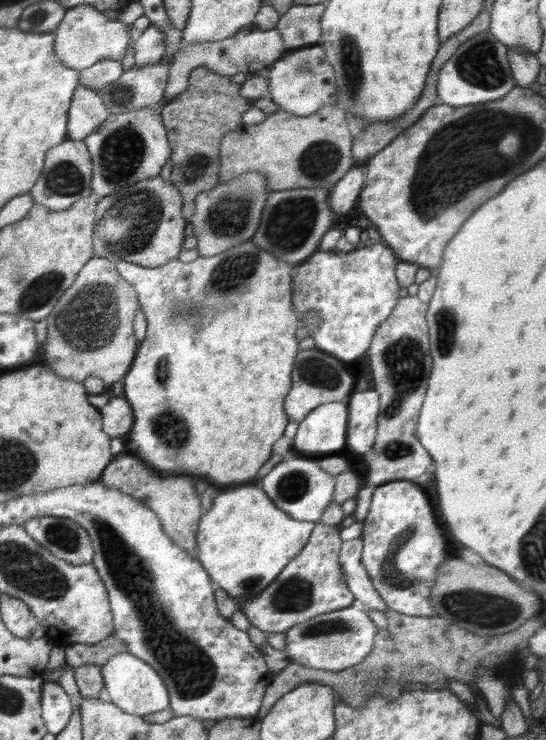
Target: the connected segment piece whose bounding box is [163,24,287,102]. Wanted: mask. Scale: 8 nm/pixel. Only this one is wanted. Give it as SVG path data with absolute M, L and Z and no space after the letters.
M254 24L240 29L234 36L221 41L184 44L180 52L174 55L173 62L169 66L169 79L163 96L170 102L184 92L188 86L188 76L196 66L206 66L210 71L216 72L216 74L224 74L224 76L232 77L238 72L250 72L252 76L265 78L269 66L274 61L281 59L286 53L282 33L276 27L270 30L262 30Z

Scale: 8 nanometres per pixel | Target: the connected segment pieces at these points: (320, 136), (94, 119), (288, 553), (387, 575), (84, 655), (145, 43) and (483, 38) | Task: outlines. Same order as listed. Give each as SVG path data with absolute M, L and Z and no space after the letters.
M338 104L324 105L308 116L296 116L279 109L260 124L241 124L222 138L219 182L242 173L258 171L266 177L272 192L296 188L332 188L354 164L351 150L354 132L346 112Z
M78 84L72 104L69 106L70 139L84 140L110 114L97 91Z
M254 481L220 490L208 512L198 522L195 557L215 586L223 588L238 604L258 596L309 542L315 522L299 521L274 506Z
M412 481L388 482L373 490L361 533L362 564L388 609L408 616L434 615L430 589L446 556L446 541L426 493Z
M112 632L100 643L69 645L65 648L65 662L74 670L78 666L97 666L100 669L100 666L106 665L110 658L122 652L128 653L126 644Z
M150 24L144 32L135 36L134 67L144 68L144 66L160 62L164 55L165 45L164 32L158 30L158 26Z
M490 30L480 32L463 42L442 66L436 94L439 102L453 106L468 106L504 98L516 86L510 71L507 47Z

